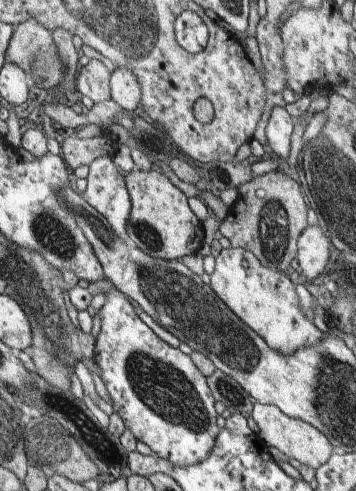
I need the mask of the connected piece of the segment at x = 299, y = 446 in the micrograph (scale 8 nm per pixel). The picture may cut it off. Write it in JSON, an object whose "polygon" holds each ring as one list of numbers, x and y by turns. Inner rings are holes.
{"polygon":[[254,402,252,418,259,428,259,437,266,443,267,447,277,447,281,453,297,459,303,465,309,465,315,470,319,469,335,453,332,443,326,435,323,435,322,431,303,420,289,417,273,404]]}

